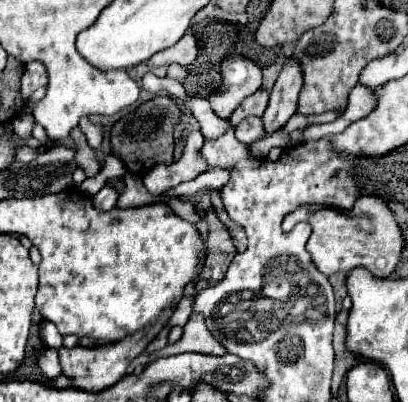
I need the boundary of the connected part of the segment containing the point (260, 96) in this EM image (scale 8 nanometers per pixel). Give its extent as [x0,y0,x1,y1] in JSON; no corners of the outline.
[229,90,269,126]

